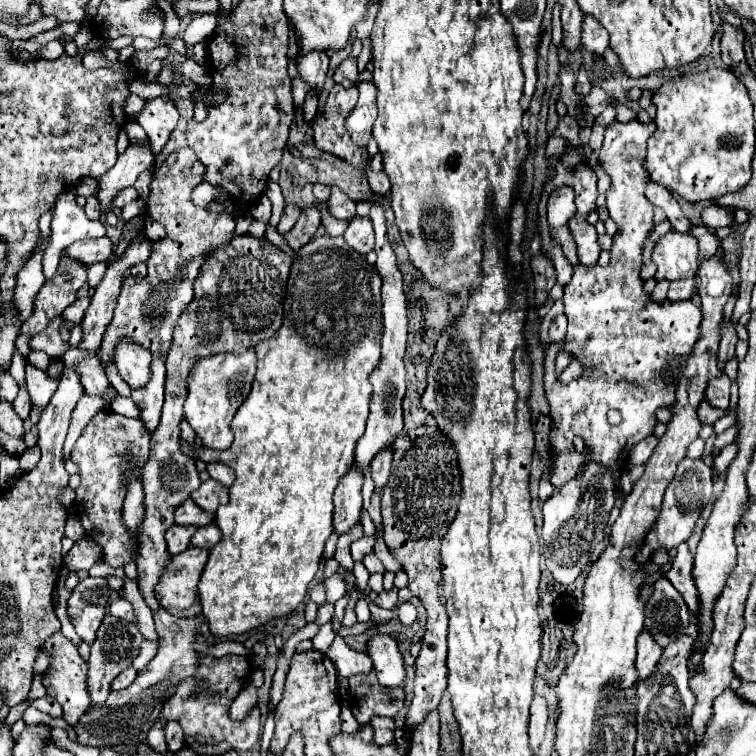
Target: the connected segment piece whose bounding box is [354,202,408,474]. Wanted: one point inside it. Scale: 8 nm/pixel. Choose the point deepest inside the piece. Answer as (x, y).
(385, 422)

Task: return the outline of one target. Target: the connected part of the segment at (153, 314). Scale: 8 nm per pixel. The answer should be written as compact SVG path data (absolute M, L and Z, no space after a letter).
M180 148L166 156L166 160L154 170L154 178L150 184L150 194L146 202L146 214L160 222L166 230L162 240L152 242L152 256L148 256L148 274L144 278L126 276L122 284L122 292L118 296L118 304L114 308L114 318L106 328L102 348L98 350L98 358L102 368L106 368L116 358L116 346L124 340L138 342L148 348L152 356L168 354L172 344L172 328L176 328L176 320L180 312L192 302L194 296L194 280L200 272L200 266L208 258L212 248L230 244L234 236L236 218L228 214L210 214L204 208L198 208L190 202L190 192L194 186L202 182L202 164L196 160L190 148Z

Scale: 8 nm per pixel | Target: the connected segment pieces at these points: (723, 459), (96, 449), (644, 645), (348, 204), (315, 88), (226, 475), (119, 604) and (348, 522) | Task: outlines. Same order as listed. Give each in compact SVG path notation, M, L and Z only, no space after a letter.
M732 442L732 444L728 444L718 456L716 456L716 460L714 460L714 466L716 466L716 476L714 476L714 482L726 472L726 468L728 468L728 464L732 462L732 458L736 456L736 444Z
M98 412L92 422L84 428L82 436L72 448L72 462L78 466L80 486L76 490L76 512L78 518L94 542L104 550L104 562L120 568L132 560L132 536L122 526L122 502L126 488L120 486L120 462L124 454L130 454L130 462L136 460L142 468L150 452L150 434L138 418L126 418L114 412Z
M644 630L640 634L640 640L638 640L638 656L636 656L636 672L640 678L648 678L654 670L656 670L656 664L662 656L662 650L656 640L652 640L652 634L648 630Z
M332 188L330 200L328 200L328 212L338 220L352 220L356 216L356 202L348 198L338 188Z
M310 52L308 56L302 56L298 60L300 78L306 84L310 84L310 90L316 94L320 94L324 88L326 70L328 70L328 56L324 52Z
M208 464L208 474L214 478L214 480L218 480L220 484L224 484L224 486L232 486L232 482L234 482L234 470L230 468L230 466L226 466L226 464Z
M114 598L110 602L110 614L112 616L118 616L118 618L126 618L126 620L132 620L134 622L134 614L132 614L132 604L124 598Z
M352 468L338 484L334 492L334 532L338 536L346 534L360 522L362 510L362 474Z

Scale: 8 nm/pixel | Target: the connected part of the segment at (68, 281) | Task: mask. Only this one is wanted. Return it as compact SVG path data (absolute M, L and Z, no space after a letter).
M60 256L56 276L46 280L34 300L34 310L30 318L22 324L22 334L40 334L52 318L60 316L68 304L76 300L76 292L86 284L88 266L72 260L70 256Z

